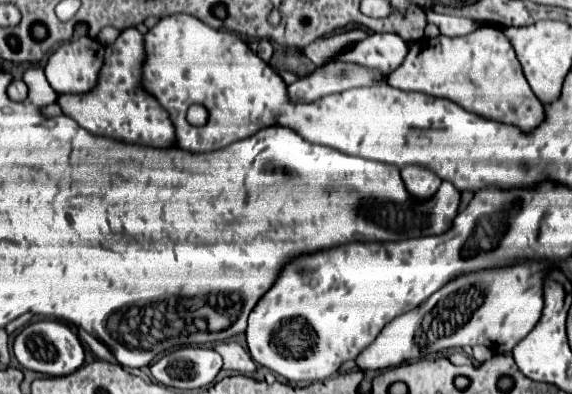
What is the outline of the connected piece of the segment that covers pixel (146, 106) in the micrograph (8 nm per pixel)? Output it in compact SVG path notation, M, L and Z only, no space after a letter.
M131 27L125 29L113 45L105 47L105 65L97 87L83 95L59 95L57 103L63 115L75 119L83 129L93 135L103 135L127 143L149 147L171 147L175 143L175 129L169 115L163 113L155 97L145 95L141 89L141 65L143 65L143 35Z

